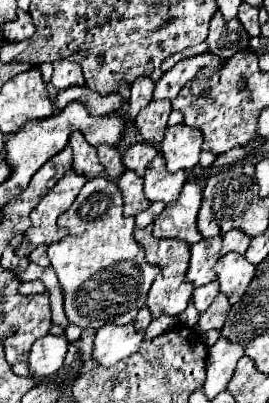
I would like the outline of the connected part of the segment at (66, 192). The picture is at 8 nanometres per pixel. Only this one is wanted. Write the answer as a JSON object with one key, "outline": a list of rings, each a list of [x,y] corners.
{"outline":[[[74,170],[66,172],[58,180],[58,184],[32,210],[32,214],[30,214],[32,228],[26,232],[26,240],[22,242],[22,246],[16,248],[18,256],[30,256],[30,250],[34,250],[40,244],[50,246],[50,244],[66,238],[68,230],[58,228],[56,220],[74,202],[74,198],[78,196],[84,182],[86,182],[86,178],[76,174]]]}

